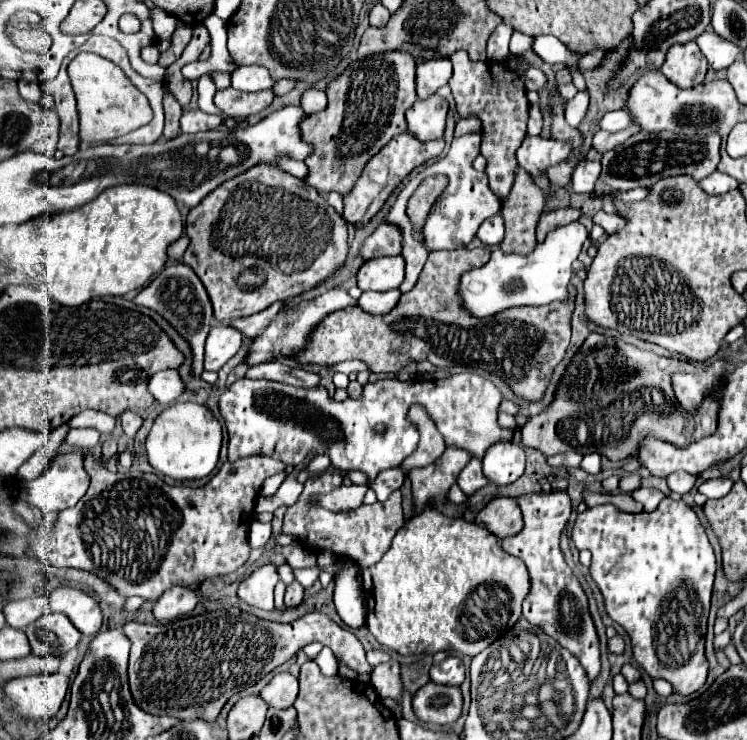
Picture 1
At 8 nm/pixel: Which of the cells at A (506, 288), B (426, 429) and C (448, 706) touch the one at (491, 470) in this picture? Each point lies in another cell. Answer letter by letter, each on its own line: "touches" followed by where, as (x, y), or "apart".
A: apart
B: apart
C: apart

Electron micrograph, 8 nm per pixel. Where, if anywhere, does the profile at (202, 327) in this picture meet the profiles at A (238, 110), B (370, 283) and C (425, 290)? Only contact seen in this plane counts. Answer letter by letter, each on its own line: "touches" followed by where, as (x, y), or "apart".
A: apart
B: apart
C: apart

